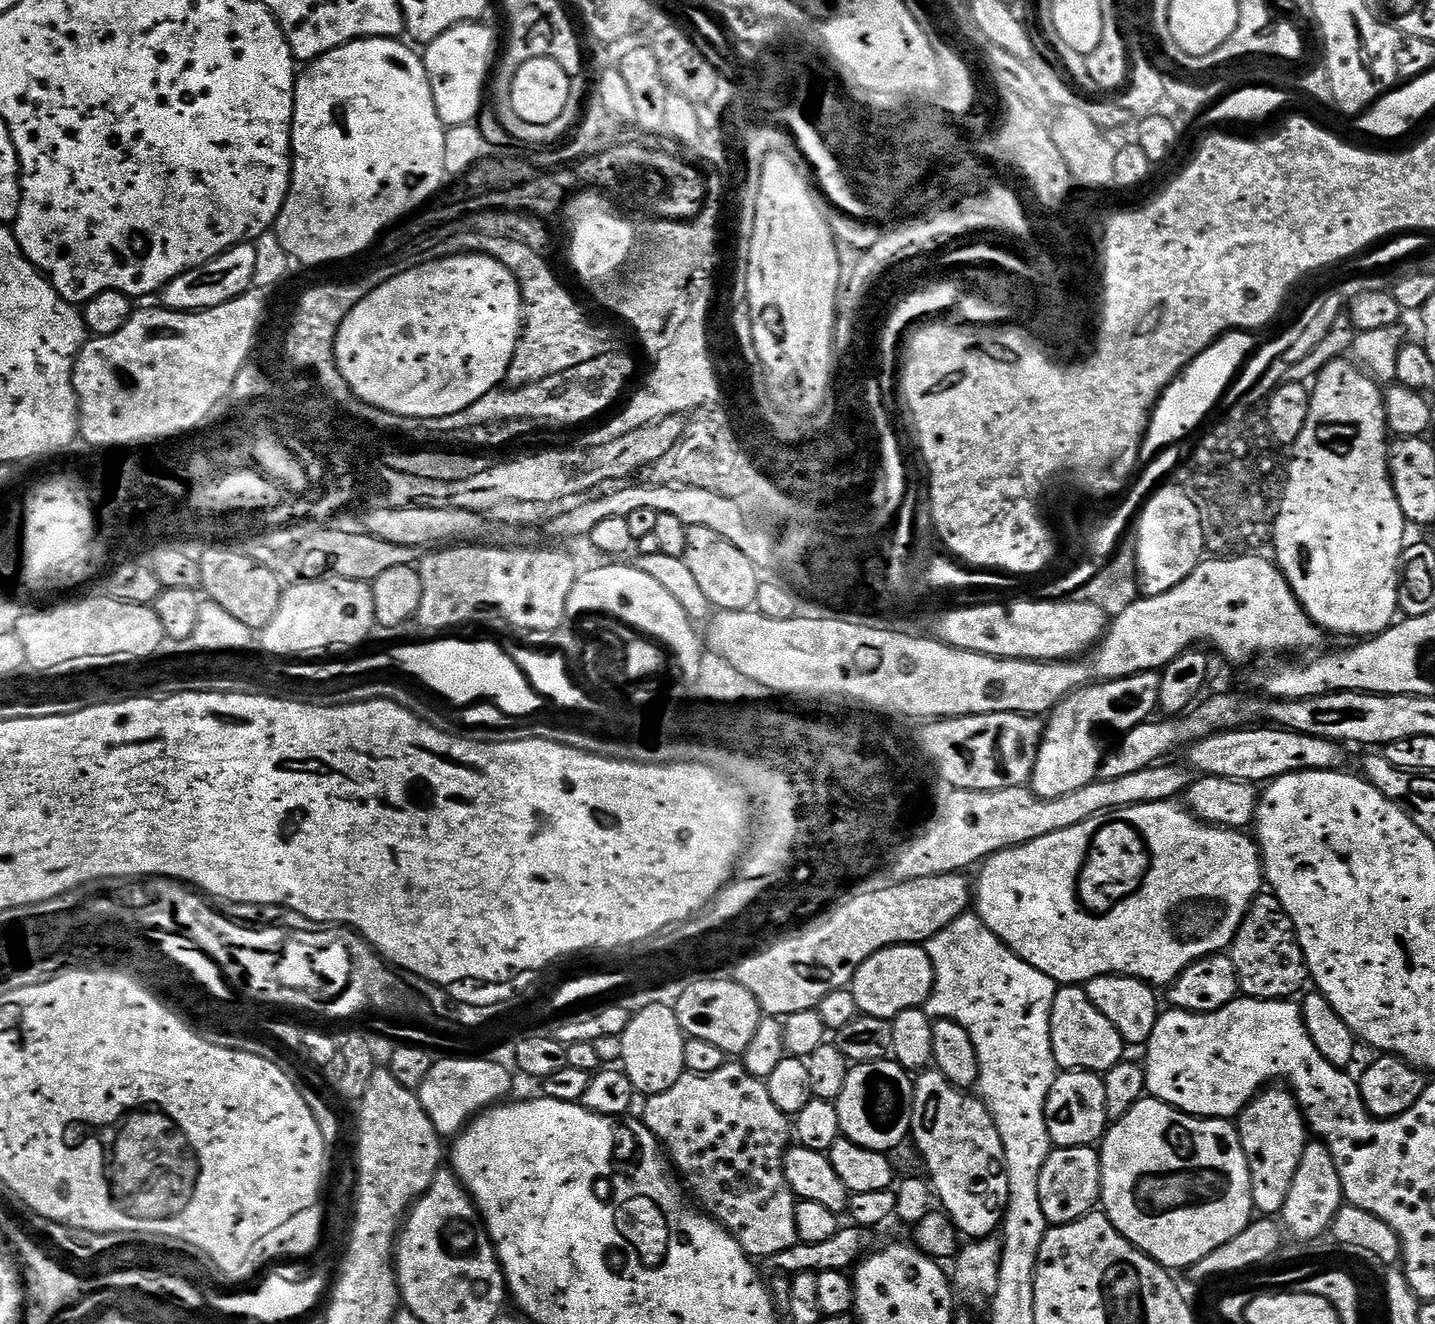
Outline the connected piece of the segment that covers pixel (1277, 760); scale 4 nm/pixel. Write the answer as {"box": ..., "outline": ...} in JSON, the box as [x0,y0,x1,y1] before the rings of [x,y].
{"box":[1186,726,1344,786],"outline":[[[1253,726],[1231,732],[1214,732],[1205,740],[1188,745],[1186,764],[1189,769],[1205,776],[1234,778],[1260,786],[1291,772],[1330,772],[1339,769],[1344,760],[1340,752],[1343,752],[1341,745],[1335,740],[1288,732],[1275,726]]]}

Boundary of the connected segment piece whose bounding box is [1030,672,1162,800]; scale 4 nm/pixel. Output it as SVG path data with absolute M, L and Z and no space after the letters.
M1141 672L1139 676L1093 682L1065 696L1052 709L1044 725L1044 737L1036 751L1036 765L1030 781L1032 791L1043 800L1053 800L1073 790L1082 790L1082 786L1097 779L1102 751L1096 732L1103 728L1123 729L1124 720L1147 721L1155 713L1152 711L1160 708L1161 690L1160 672Z

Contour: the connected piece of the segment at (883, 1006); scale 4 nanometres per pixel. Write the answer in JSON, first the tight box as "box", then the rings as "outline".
{"box":[850,944,935,1021],"outline":[[[899,944],[886,950],[878,950],[878,954],[866,958],[866,962],[858,966],[850,987],[861,1014],[893,1021],[906,1010],[924,1007],[932,992],[935,977],[927,947]]]}

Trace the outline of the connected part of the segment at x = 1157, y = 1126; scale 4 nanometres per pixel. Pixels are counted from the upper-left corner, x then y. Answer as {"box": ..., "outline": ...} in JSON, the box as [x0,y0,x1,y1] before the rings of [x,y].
{"box":[1098,1098,1254,1269],"outline":[[[1145,1098],[1137,1102],[1130,1114],[1109,1127],[1098,1151],[1102,1166],[1100,1204],[1104,1215],[1134,1247],[1166,1269],[1191,1269],[1206,1254],[1242,1234],[1254,1219],[1250,1166],[1235,1123],[1187,1116],[1161,1100]]]}

